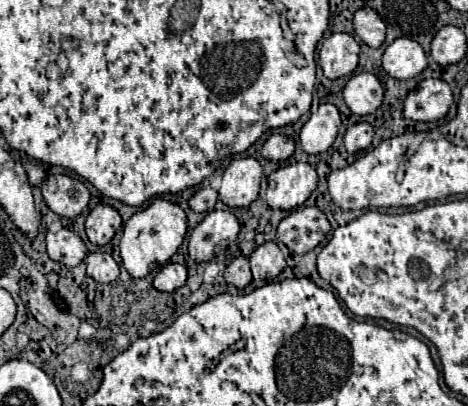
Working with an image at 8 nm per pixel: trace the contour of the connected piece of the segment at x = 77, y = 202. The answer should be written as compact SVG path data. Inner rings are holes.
M66 174L48 176L42 184L42 198L48 208L62 218L76 218L90 202L90 192L82 180Z

